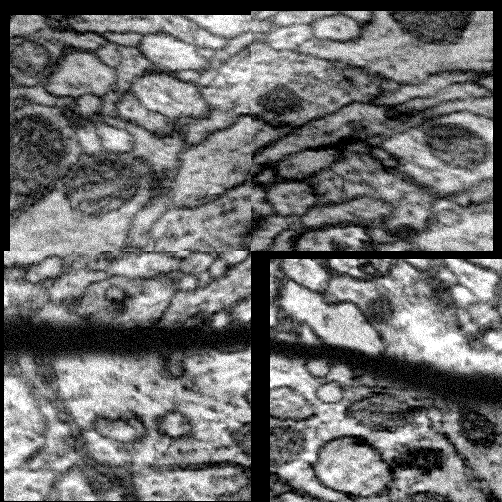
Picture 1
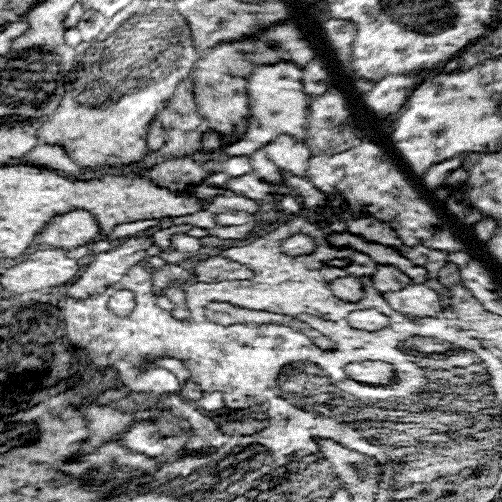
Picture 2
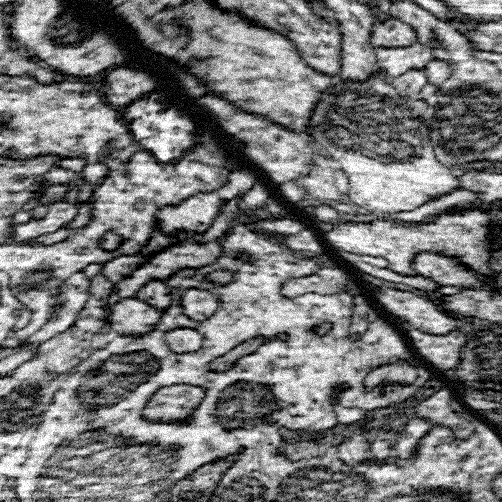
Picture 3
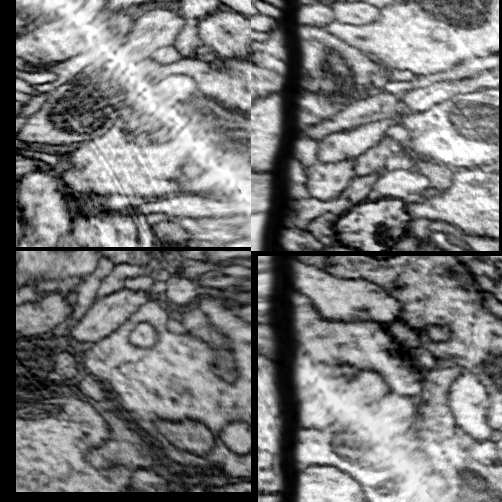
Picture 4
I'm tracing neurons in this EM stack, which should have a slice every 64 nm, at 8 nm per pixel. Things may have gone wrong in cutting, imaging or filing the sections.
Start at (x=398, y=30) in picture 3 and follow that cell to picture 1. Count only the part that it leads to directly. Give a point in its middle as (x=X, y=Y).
(x=164, y=92)

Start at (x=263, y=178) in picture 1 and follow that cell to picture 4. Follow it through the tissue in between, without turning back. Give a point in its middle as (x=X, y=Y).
(x=304, y=147)

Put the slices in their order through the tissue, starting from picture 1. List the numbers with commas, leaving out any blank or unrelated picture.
1, 4, 3, 2

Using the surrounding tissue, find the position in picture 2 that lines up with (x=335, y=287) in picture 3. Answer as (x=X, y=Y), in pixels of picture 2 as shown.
(x=201, y=275)

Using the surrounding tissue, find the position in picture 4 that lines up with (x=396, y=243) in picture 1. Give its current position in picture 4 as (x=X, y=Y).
(x=426, y=213)

